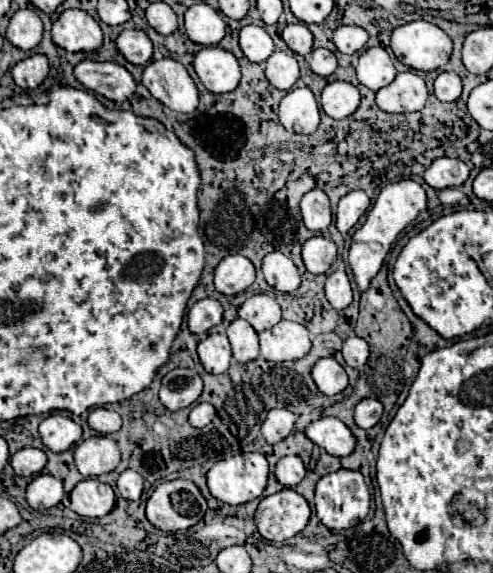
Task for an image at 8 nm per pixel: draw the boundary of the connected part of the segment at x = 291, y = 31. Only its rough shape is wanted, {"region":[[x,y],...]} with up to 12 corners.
{"region":[[289,24],[283,30],[287,46],[309,56],[313,34],[305,24]]}

